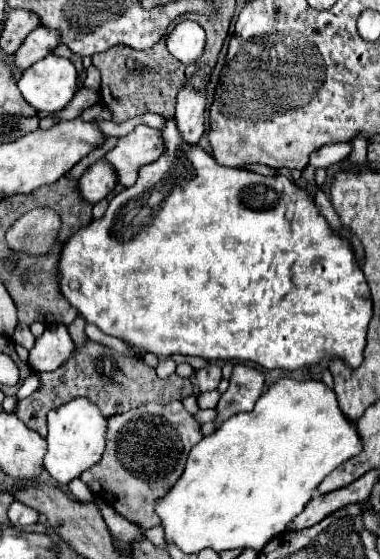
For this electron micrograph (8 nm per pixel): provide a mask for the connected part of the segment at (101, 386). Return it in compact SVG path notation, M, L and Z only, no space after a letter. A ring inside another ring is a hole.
M88 341L82 349L78 349L70 359L68 365L62 365L60 369L52 371L52 373L38 373L40 377L40 389L34 391L30 397L18 401L18 409L16 415L36 433L40 433L42 437L46 435L46 415L50 409L64 405L70 399L76 397L86 397L90 399L94 405L98 405L98 409L102 411L102 415L110 417L116 413L126 413L134 407L158 401L158 403L170 403L174 399L184 399L188 395L192 395L194 385L190 379L182 379L178 375L168 377L166 381L162 381L154 369L150 369L142 359L136 357L124 357L100 343Z

